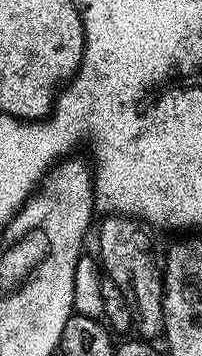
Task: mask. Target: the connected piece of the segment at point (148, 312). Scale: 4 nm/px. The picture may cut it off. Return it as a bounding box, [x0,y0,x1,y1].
[98,216,164,338]

